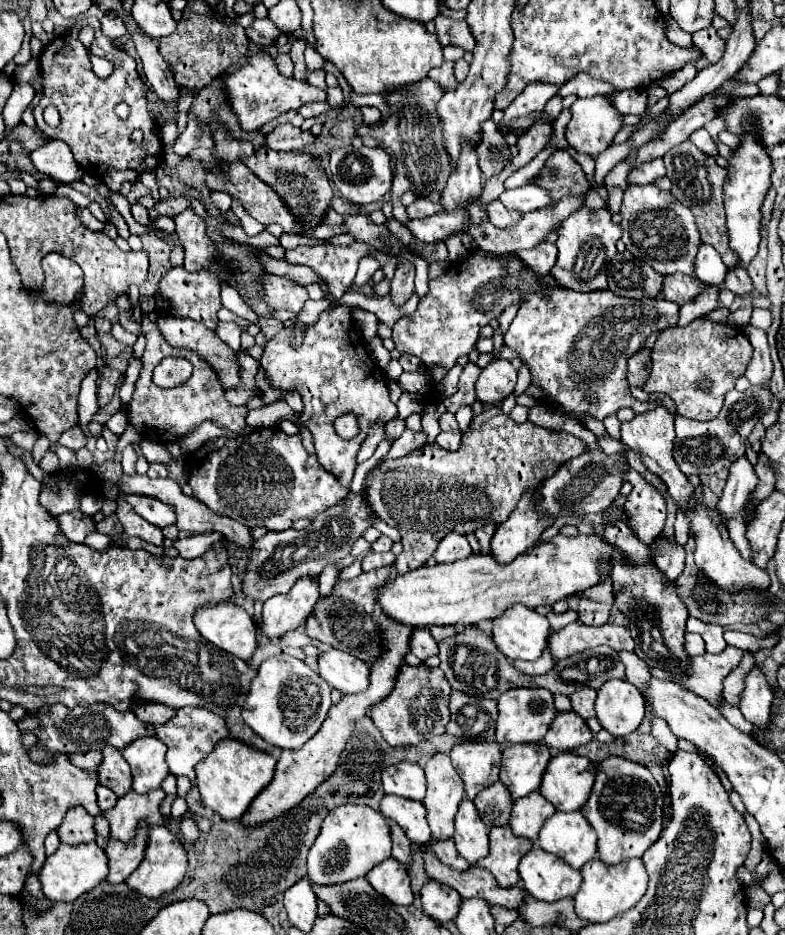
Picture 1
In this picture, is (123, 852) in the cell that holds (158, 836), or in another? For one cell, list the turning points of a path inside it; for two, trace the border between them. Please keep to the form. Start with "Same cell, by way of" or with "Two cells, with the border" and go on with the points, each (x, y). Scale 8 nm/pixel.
Two cells, with the border (125, 882), (127, 877), (139, 867), (143, 860), (148, 828)

